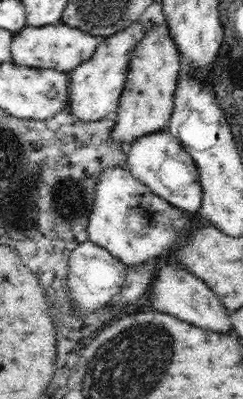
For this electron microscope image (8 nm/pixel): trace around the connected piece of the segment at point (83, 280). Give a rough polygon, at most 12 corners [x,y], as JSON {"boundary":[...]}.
{"boundary":[[93,241],[72,250],[66,291],[84,316],[121,293],[127,265]]}

